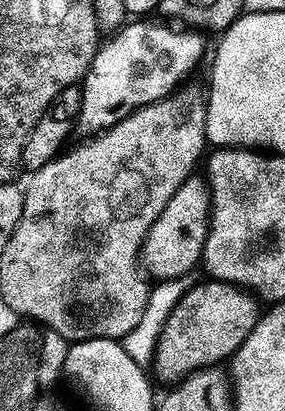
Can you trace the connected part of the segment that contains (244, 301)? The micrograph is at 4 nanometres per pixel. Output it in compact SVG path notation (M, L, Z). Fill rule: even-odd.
M220 279L206 282L200 287L188 286L173 313L169 313L169 321L165 321L161 329L161 337L155 346L153 368L154 378L159 378L166 385L174 385L204 367L222 364L222 359L223 362L230 360L259 323L261 303L250 291L233 283L222 283Z

